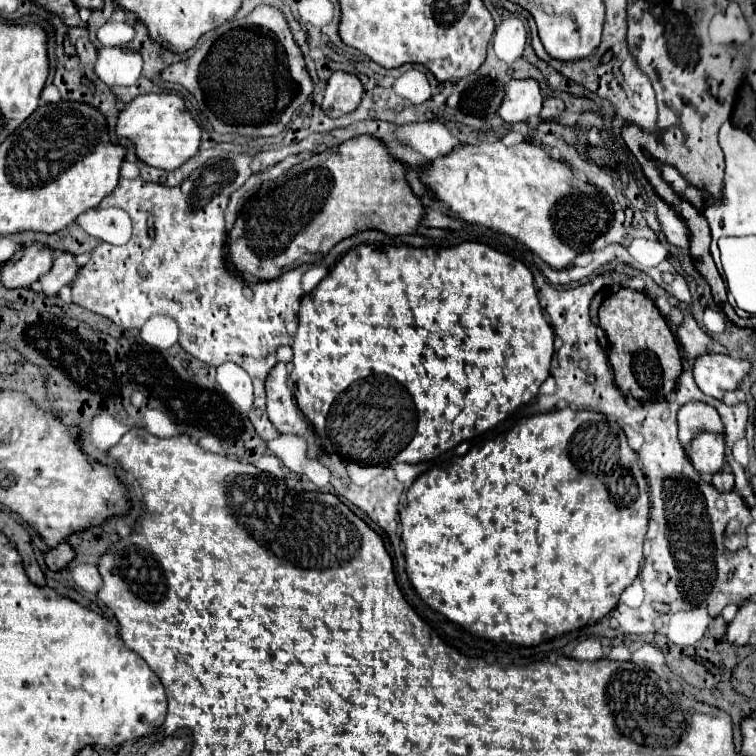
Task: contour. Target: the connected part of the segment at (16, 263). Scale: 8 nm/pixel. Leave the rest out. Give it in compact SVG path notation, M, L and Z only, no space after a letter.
M43 243L29 245L17 257L3 263L1 283L9 289L29 287L35 281L39 281L39 277L43 273L49 273L51 265L53 265L53 249L51 247L47 247Z

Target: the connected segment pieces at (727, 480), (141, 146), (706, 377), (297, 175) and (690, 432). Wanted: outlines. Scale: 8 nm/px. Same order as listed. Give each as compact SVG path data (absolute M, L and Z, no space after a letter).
M721 471L721 473L717 473L717 475L713 477L713 487L719 489L721 493L729 493L729 491L733 491L733 487L735 487L733 473L729 473L729 471Z
M139 95L135 97L119 115L117 135L127 137L137 147L137 157L151 167L175 171L191 157L199 153L201 145L201 127L187 111L185 101L177 95Z
M701 355L695 361L695 381L699 389L715 399L723 399L727 391L737 391L751 371L751 361L733 359L729 355Z
M359 135L339 147L317 153L313 159L293 165L277 179L265 181L237 215L237 221L227 237L227 255L233 267L249 273L259 281L277 279L299 265L323 259L339 241L359 231L381 229L387 235L417 233L425 219L425 207L405 179L405 163L395 159L387 145L371 135Z
M687 403L679 409L679 441L683 447L687 447L695 435L711 431L711 433L723 433L723 421L715 407L707 403Z

